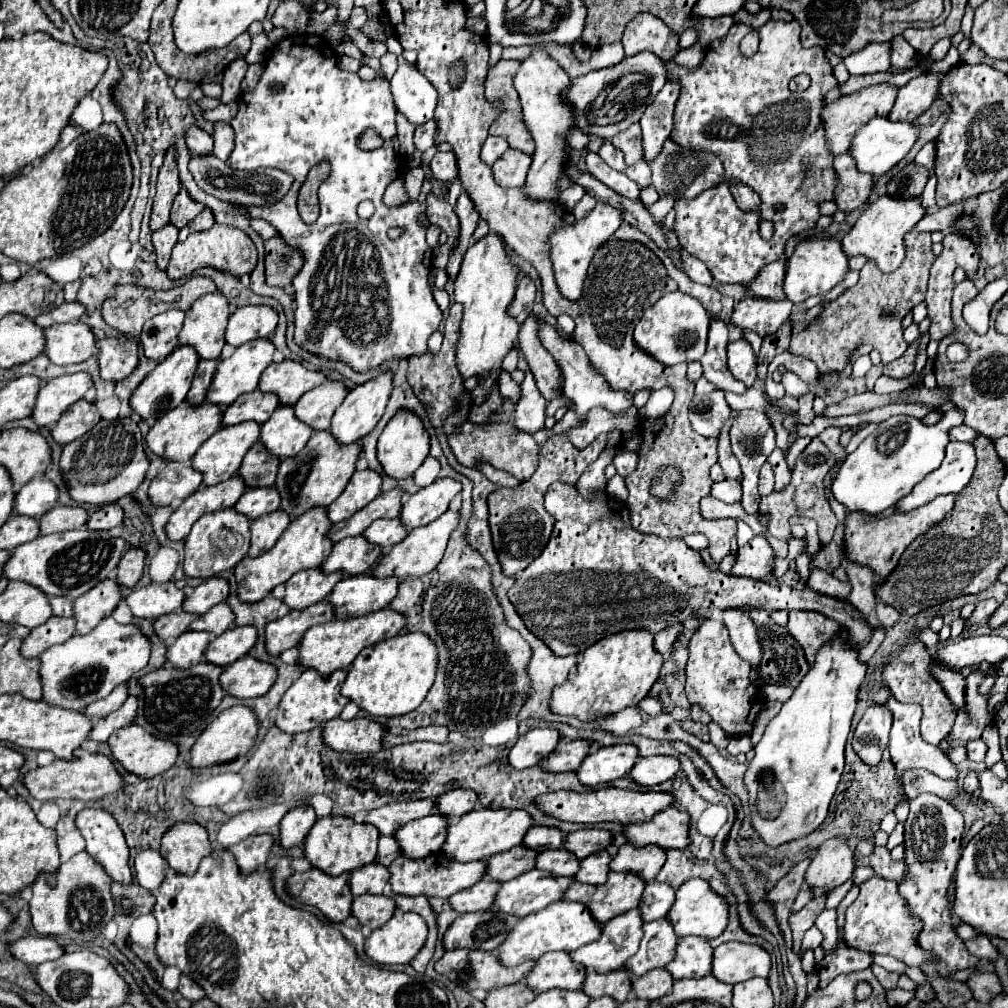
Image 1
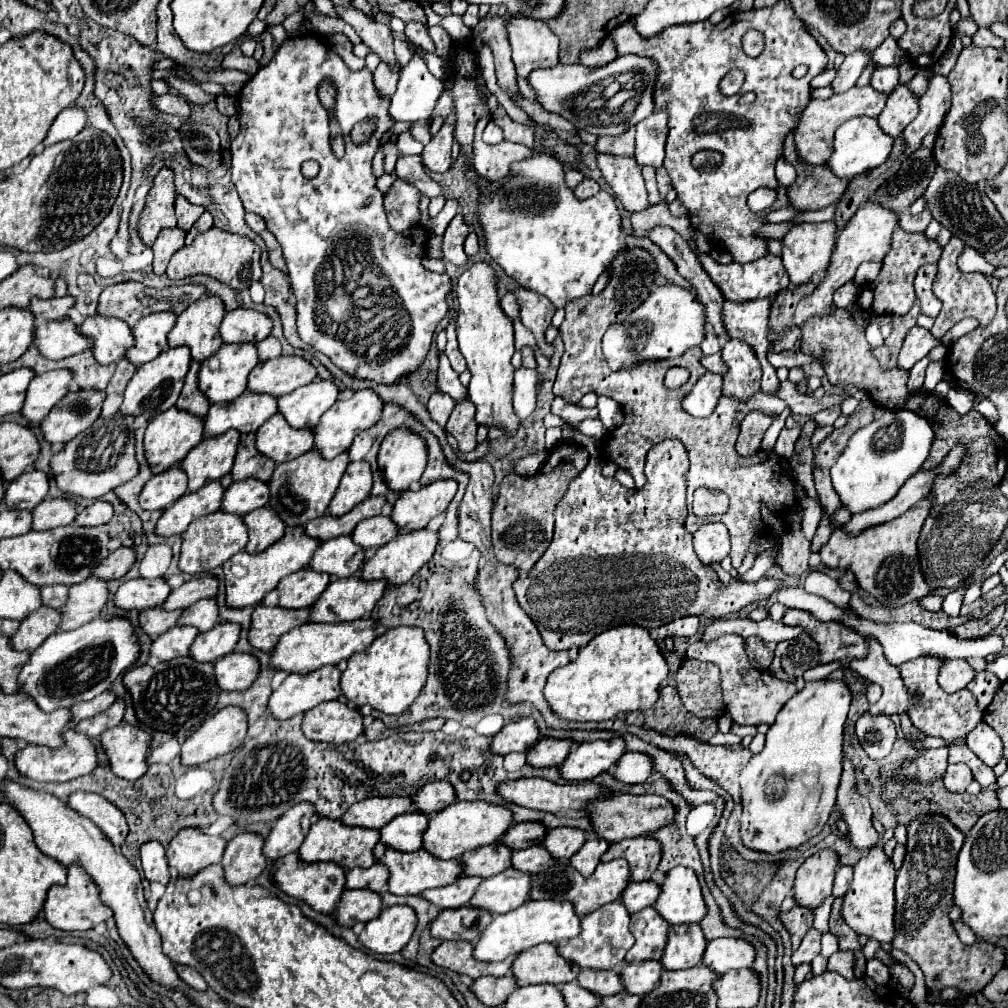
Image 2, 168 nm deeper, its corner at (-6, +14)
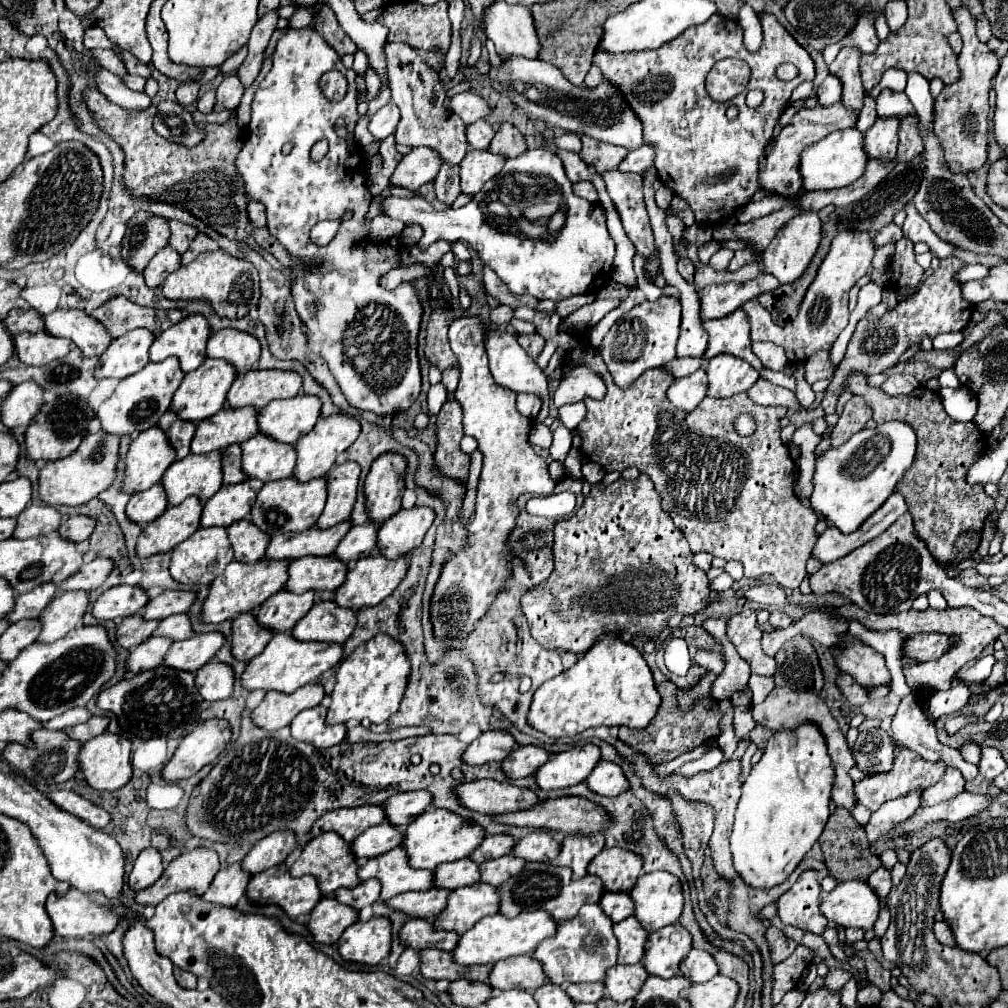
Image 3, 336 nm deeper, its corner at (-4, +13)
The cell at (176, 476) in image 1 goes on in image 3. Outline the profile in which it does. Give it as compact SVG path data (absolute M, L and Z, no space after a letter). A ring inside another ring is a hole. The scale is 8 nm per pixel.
M154 485L142 493L134 493L126 505L126 515L136 523L150 523L168 507L166 491L162 485Z

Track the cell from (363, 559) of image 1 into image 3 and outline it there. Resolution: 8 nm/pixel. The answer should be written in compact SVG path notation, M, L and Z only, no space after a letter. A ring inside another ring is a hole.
M300 557L290 563L288 567L288 581L286 589L292 593L304 591L334 591L342 585L348 573L348 565L338 561L338 557Z

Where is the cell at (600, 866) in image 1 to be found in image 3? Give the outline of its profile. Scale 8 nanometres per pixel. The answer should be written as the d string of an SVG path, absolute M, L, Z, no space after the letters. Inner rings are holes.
M594 833L590 837L576 837L568 835L562 841L560 855L552 861L552 865L566 865L574 871L574 879L582 879L590 861L604 849L604 835Z

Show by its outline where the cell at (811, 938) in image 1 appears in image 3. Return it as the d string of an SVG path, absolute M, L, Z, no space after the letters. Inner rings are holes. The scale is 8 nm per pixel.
M798 945L796 951L782 963L774 967L774 991L772 991L772 1003L778 1005L778 1001L784 997L786 991L794 989L800 981L802 971L812 963L814 951L806 945Z

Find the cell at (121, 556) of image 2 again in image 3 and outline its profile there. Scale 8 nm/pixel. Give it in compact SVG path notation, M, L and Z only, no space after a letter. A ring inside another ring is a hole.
M96 557L94 561L82 565L82 569L78 573L74 573L70 579L66 579L62 583L62 591L76 591L76 589L82 589L82 591L92 591L92 589L98 589L106 579L108 575L112 573L114 569L114 561L110 561L110 557Z

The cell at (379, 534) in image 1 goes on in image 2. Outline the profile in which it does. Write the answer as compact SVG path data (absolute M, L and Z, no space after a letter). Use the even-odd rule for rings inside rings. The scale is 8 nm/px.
M374 516L356 526L352 540L364 550L370 550L388 544L396 534L396 524L388 516Z

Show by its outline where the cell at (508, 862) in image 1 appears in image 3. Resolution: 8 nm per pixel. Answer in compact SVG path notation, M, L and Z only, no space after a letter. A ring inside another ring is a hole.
M464 857L462 861L454 861L450 865L438 865L438 869L434 871L434 881L436 887L446 889L476 885L480 881L480 865L468 861L468 857Z

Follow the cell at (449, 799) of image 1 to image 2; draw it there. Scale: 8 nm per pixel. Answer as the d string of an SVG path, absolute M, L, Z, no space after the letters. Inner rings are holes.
M428 782L424 784L414 796L412 796L412 804L418 812L422 814L432 814L438 812L440 808L446 808L448 804L452 804L456 800L456 794L452 792L452 786L448 782Z

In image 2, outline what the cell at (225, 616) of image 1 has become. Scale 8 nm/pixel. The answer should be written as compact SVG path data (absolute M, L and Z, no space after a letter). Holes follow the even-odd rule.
M214 598L200 600L186 610L182 610L178 618L178 626L194 626L200 632L206 632L218 624L218 606Z

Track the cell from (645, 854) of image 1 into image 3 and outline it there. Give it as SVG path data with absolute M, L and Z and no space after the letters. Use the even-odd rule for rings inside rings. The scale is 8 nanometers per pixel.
M606 847L590 861L588 873L598 875L606 891L630 893L634 881L642 875L642 859L622 847Z

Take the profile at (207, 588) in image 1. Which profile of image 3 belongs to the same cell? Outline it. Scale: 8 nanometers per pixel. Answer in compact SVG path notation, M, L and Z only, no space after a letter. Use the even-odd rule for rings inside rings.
M164 591L162 595L148 601L144 619L166 619L174 613L186 613L196 601L194 591Z

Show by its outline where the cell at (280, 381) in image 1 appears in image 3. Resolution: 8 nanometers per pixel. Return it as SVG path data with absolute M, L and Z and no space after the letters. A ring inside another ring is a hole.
M248 369L238 375L228 391L230 407L252 405L262 409L272 399L286 399L298 395L302 389L302 375L282 369Z

